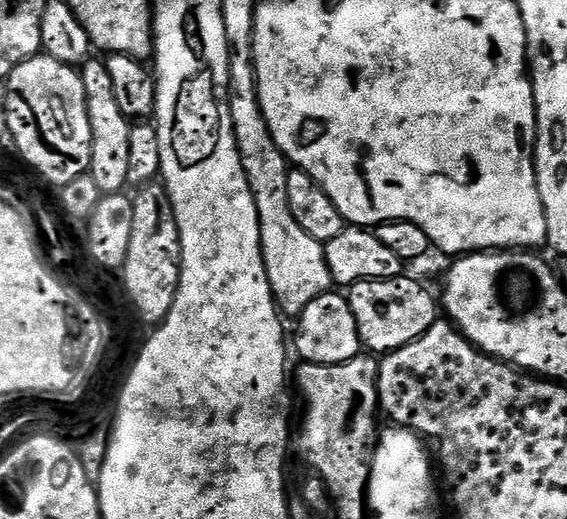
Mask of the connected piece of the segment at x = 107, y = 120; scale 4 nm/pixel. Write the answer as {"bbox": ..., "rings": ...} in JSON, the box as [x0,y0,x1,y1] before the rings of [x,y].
{"bbox":[80,60,133,195],"rings":[[[89,60],[83,63],[80,79],[86,88],[88,115],[92,129],[92,159],[88,165],[90,182],[101,195],[119,194],[128,186],[128,165],[130,164],[130,132],[133,123],[118,106],[114,96],[114,83],[110,80],[107,61]]]}

